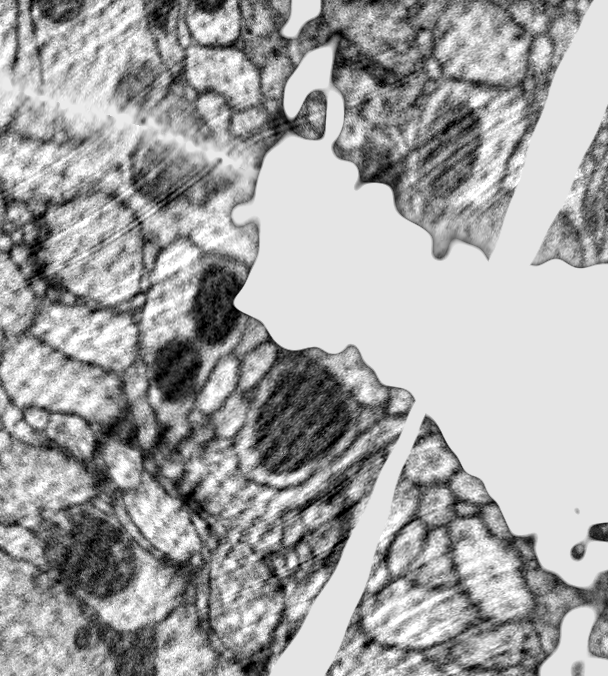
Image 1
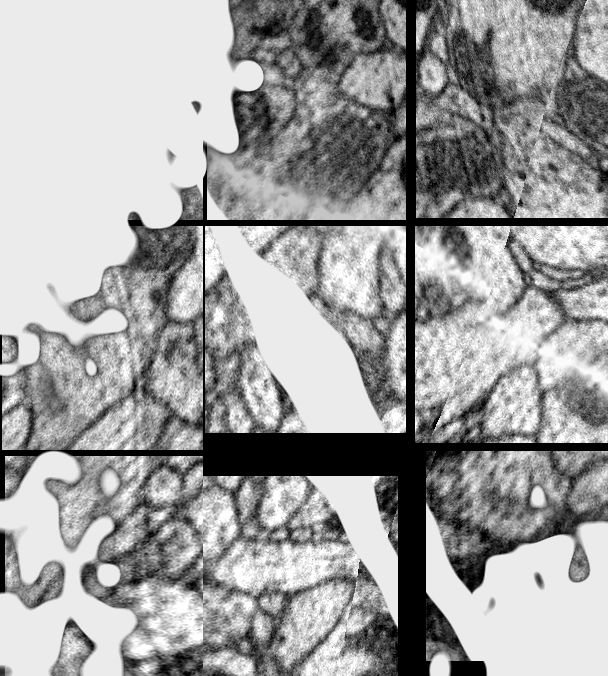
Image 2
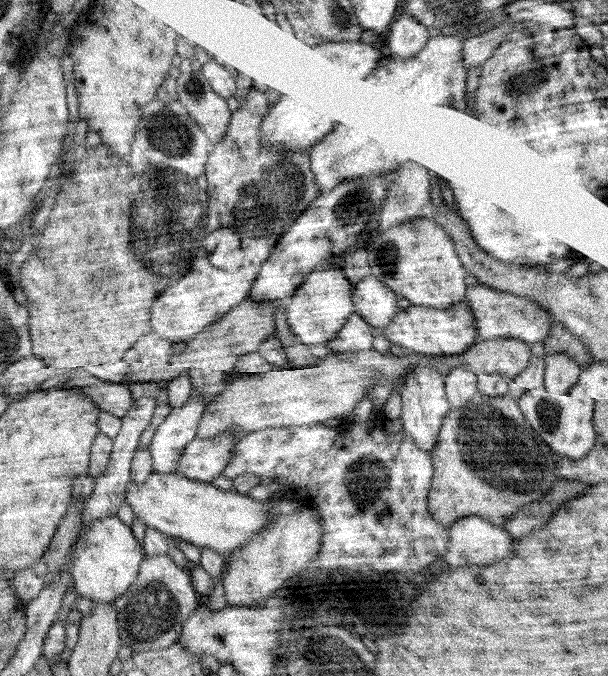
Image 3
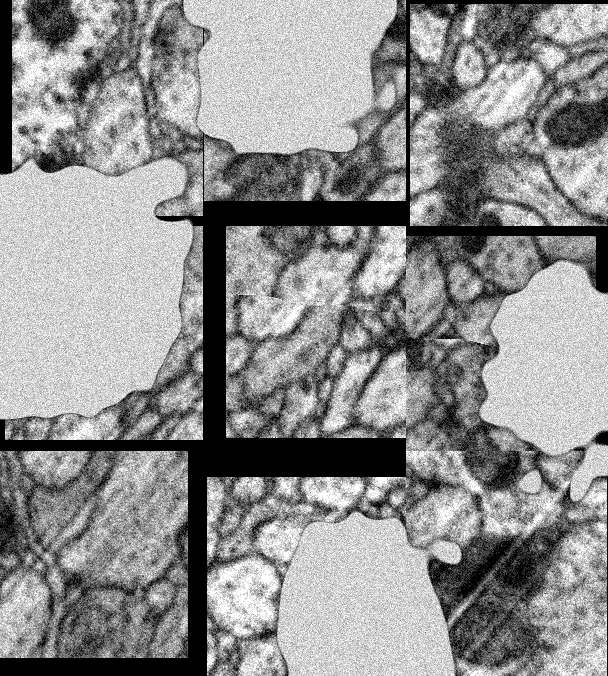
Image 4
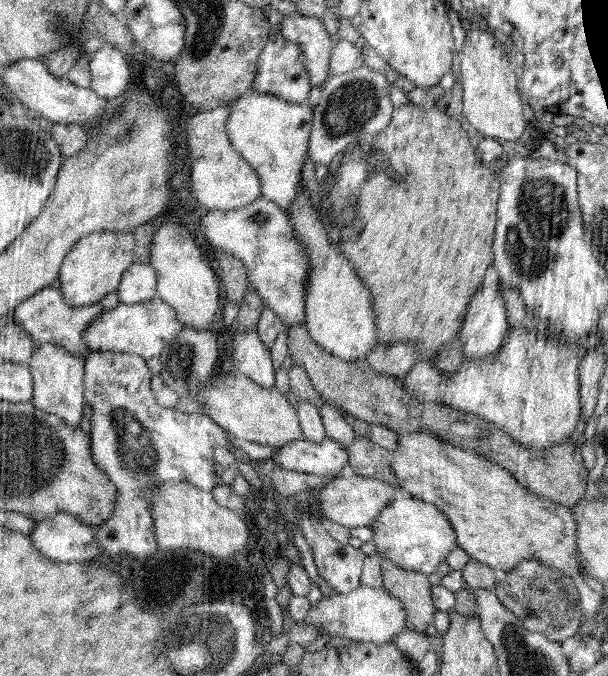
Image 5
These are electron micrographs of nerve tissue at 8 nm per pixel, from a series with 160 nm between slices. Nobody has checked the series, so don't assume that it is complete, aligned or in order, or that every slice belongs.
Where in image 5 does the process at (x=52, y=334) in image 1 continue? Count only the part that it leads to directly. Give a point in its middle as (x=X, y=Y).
(x=139, y=329)

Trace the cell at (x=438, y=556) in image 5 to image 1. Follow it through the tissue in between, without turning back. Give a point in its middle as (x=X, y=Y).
(x=395, y=616)

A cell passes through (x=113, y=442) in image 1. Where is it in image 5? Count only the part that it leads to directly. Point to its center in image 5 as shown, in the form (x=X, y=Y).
(x=12, y=382)

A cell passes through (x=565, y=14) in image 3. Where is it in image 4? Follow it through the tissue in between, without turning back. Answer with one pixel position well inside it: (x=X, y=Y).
(x=551, y=57)

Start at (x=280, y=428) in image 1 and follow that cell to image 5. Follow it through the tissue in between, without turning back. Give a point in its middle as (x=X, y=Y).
(x=305, y=456)

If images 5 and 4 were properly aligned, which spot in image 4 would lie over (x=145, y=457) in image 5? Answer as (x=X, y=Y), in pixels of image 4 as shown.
(x=471, y=447)

